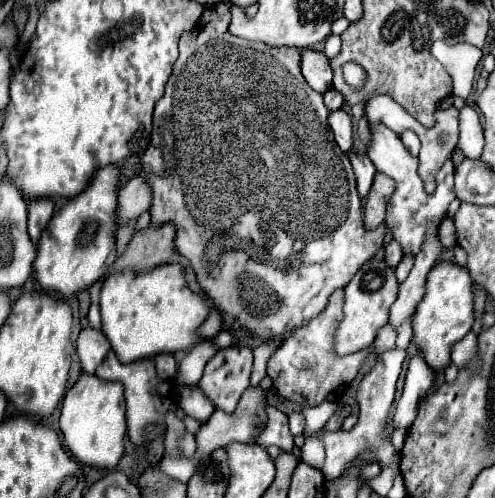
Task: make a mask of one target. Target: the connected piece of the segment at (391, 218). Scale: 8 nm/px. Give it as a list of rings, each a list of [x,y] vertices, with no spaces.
[[[383,126],[375,128],[375,132],[371,134],[369,158],[373,160],[373,166],[377,172],[381,172],[397,182],[397,190],[393,192],[389,206],[387,206],[387,224],[393,226],[393,230],[395,230],[393,236],[401,244],[403,254],[417,254],[423,246],[423,238],[427,238],[427,232],[429,232],[427,228],[431,224],[439,224],[447,212],[447,206],[455,200],[455,194],[453,194],[455,165],[452,160],[447,160],[443,164],[443,168],[436,174],[435,190],[431,194],[427,194],[425,182],[419,176],[417,158],[411,158],[411,154],[407,154],[405,146],[401,144],[399,136],[395,136],[393,132],[389,132]]]

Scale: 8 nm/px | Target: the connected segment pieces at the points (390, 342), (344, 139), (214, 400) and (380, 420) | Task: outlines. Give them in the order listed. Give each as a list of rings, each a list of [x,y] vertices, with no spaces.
[[[389,323],[381,328],[373,344],[376,349],[377,359],[379,359],[385,351],[395,347],[396,339],[397,332]]]
[[[337,110],[333,114],[329,114],[329,126],[333,130],[335,142],[339,144],[339,148],[349,154],[353,150],[353,122],[351,116],[345,110]]]
[[[231,346],[225,350],[219,350],[205,366],[203,378],[199,380],[201,392],[211,400],[211,404],[227,414],[231,414],[241,398],[241,394],[249,388],[249,376],[251,376],[251,364],[253,364],[253,352],[251,348]]]
[[[389,350],[383,354],[383,358],[373,366],[373,370],[361,380],[359,390],[357,390],[357,402],[359,402],[359,420],[357,424],[349,430],[349,432],[323,432],[323,448],[325,448],[325,464],[321,468],[323,476],[327,480],[335,480],[341,474],[345,474],[349,470],[349,466],[363,454],[371,454],[375,462],[379,462],[381,466],[391,464],[395,459],[395,448],[389,440],[389,436],[385,434],[385,426],[387,426],[387,418],[389,418],[389,410],[395,398],[395,384],[401,372],[401,364],[405,360],[405,352],[403,350]]]

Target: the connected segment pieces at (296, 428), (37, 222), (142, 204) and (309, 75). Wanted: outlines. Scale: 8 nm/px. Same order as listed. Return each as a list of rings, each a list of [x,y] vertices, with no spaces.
[[[299,412],[289,414],[289,430],[291,430],[291,436],[303,434],[303,430],[305,430],[305,418]]]
[[[35,198],[29,200],[27,208],[27,234],[33,242],[39,240],[41,230],[47,226],[51,214],[53,214],[53,200],[51,198]]]
[[[135,176],[119,192],[117,224],[137,218],[141,212],[149,210],[149,206],[151,206],[151,184],[145,178]]]
[[[311,48],[303,50],[301,52],[301,70],[303,70],[303,76],[305,76],[307,84],[315,92],[325,94],[327,90],[331,90],[333,72],[331,72],[329,60],[321,52],[315,52]]]

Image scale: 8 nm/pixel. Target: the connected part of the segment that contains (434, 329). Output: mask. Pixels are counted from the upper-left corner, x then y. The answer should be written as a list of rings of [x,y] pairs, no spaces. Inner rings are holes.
[[[439,262],[427,274],[427,292],[419,302],[413,316],[413,340],[425,354],[427,364],[433,370],[441,370],[451,364],[451,348],[459,342],[475,322],[475,292],[469,270],[455,262]]]

